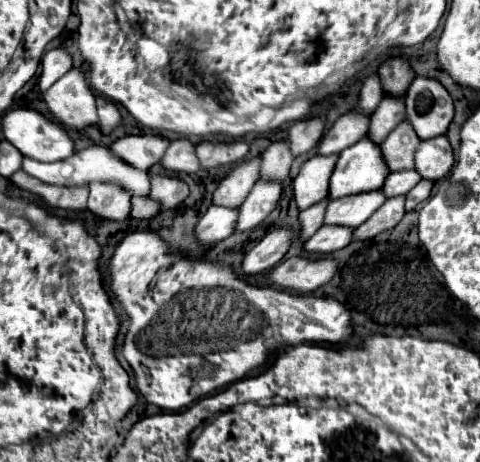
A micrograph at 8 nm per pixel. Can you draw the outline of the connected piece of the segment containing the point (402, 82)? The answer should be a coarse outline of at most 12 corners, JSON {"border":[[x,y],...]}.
{"border":[[400,57],[380,67],[384,93],[404,97],[414,81],[412,67]]}

